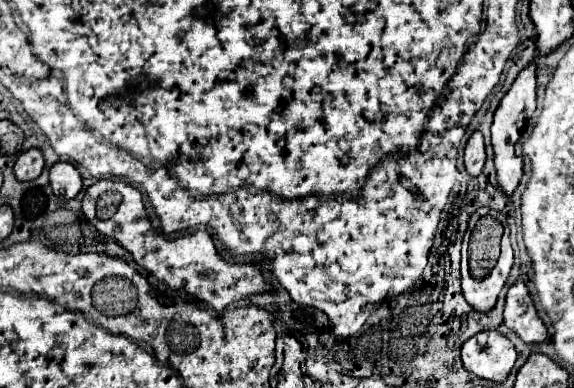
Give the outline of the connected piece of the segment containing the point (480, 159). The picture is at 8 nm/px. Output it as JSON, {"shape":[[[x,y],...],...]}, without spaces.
{"shape":[[[474,133],[468,143],[466,143],[466,151],[464,151],[464,167],[468,171],[468,175],[478,177],[482,173],[486,161],[486,151],[484,151],[484,141],[480,133]]]}

